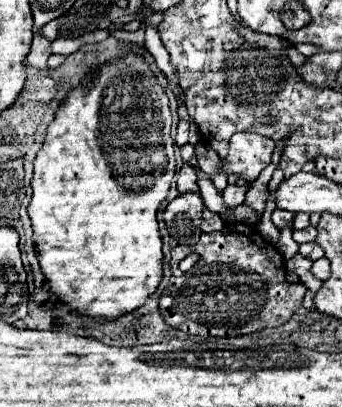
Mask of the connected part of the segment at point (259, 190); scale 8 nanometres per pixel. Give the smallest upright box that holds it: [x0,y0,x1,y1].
[245,181,265,215]

